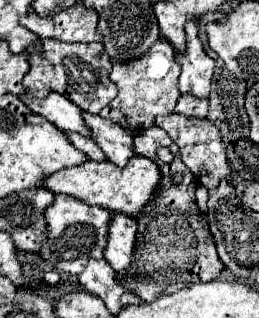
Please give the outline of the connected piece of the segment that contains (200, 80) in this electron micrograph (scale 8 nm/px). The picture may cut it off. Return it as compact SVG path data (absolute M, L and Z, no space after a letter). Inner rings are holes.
M194 20L186 22L186 50L176 52L176 60L182 66L180 74L180 92L194 94L198 98L208 98L210 80L214 72L214 60L204 52L198 38L198 26Z

